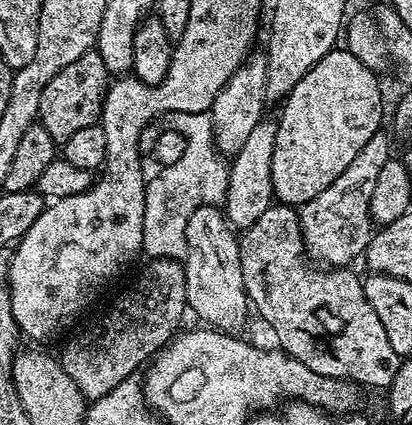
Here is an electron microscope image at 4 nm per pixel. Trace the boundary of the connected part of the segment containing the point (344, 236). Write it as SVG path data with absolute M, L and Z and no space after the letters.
M374 135L369 145L365 145L365 149L353 157L353 165L349 165L349 169L345 169L345 173L341 173L341 177L329 185L329 189L321 189L313 201L298 208L299 223L303 226L303 246L312 260L320 259L328 263L331 269L343 269L366 252L373 234L369 197L373 197L381 165L385 165L385 161L393 155L385 135Z

